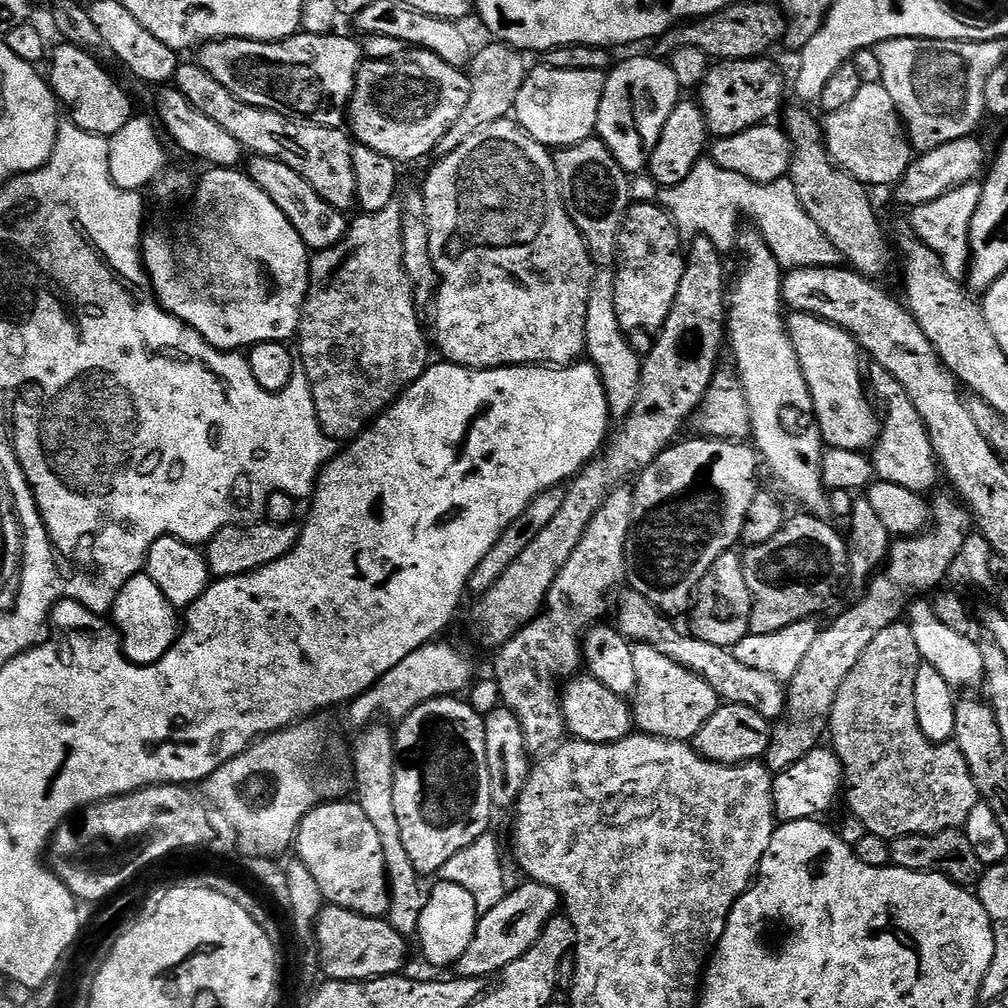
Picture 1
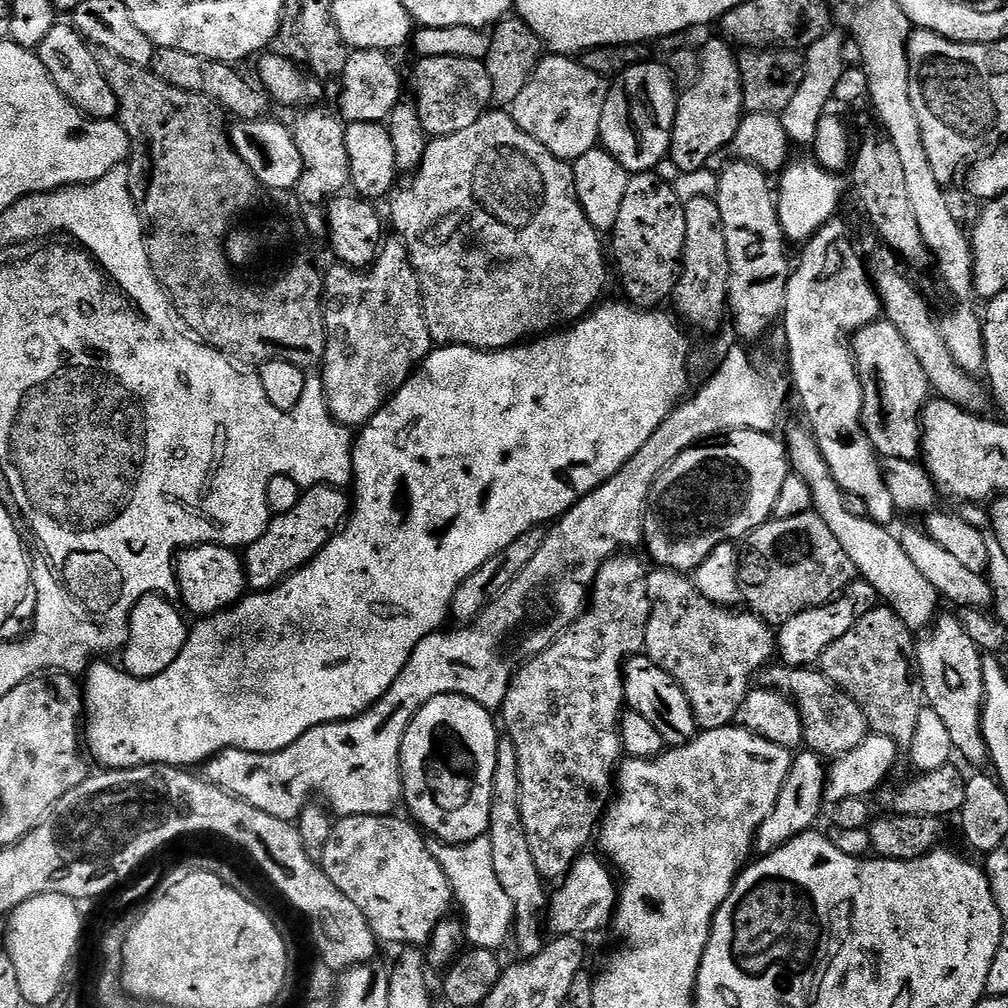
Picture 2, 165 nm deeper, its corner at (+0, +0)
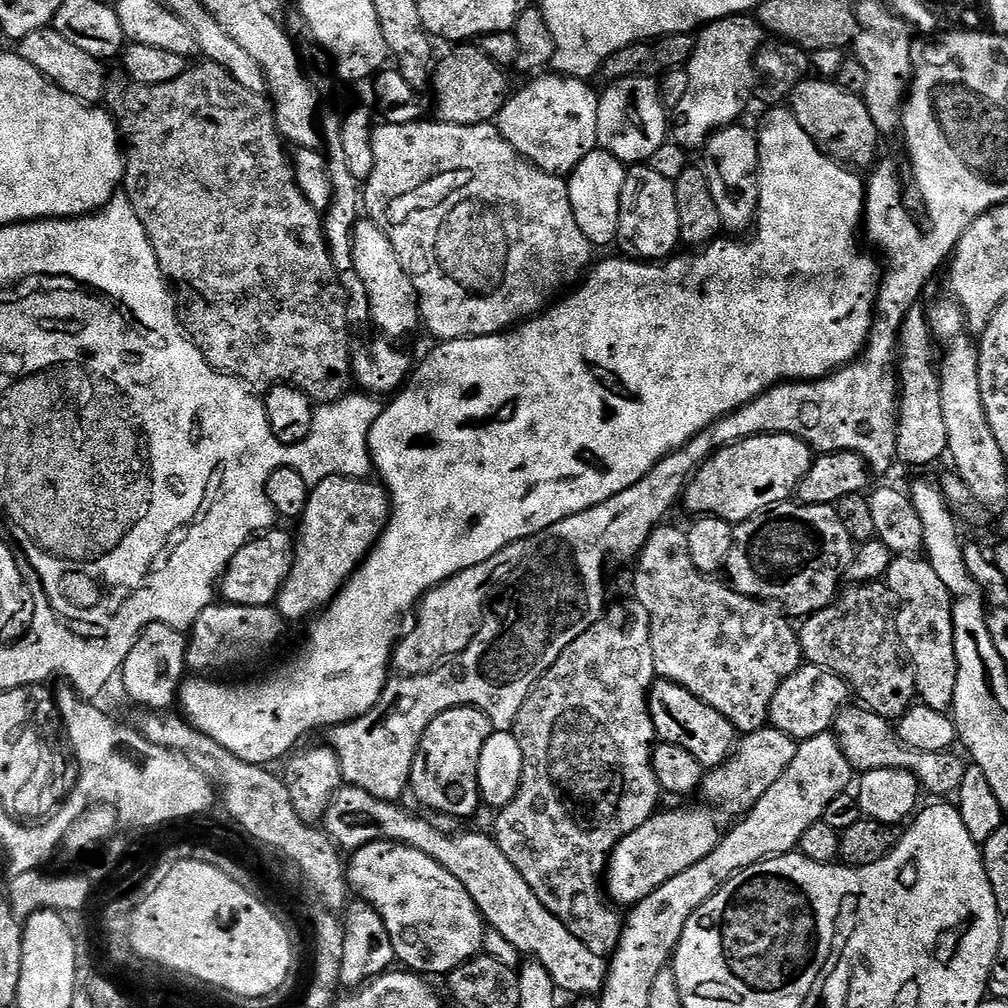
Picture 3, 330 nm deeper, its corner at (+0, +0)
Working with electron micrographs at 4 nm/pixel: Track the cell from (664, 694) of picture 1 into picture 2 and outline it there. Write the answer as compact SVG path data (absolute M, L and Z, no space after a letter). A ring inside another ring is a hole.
M649 571L648 585L652 595L652 613L646 626L644 652L662 670L666 670L666 674L673 676L678 686L682 686L701 729L718 730L729 727L736 720L738 710L758 674L769 667L777 655L776 632L765 620L753 616L747 610L736 612L740 610L729 610L711 604L699 592L695 583L679 572Z

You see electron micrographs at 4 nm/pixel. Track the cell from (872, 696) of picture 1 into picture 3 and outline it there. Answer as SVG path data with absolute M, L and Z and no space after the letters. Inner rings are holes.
M880 586L850 588L799 625L800 651L807 663L838 674L863 707L887 720L899 721L917 699L916 679L896 629L893 605L888 605L889 593Z

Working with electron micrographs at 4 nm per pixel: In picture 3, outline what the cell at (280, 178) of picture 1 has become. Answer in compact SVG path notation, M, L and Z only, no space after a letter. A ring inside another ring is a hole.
M362 218L354 226L352 233L354 234L354 270L366 286L371 323L373 325L376 323L376 328L380 331L377 333L400 342L403 336L410 335L422 324L420 305L414 286L406 270L402 270L402 262L383 228L378 227L372 220Z

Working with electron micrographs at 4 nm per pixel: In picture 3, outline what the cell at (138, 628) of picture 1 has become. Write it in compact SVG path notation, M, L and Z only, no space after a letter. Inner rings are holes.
M152 624L132 641L122 669L124 692L144 710L168 710L178 700L180 685L186 676L186 636L165 624Z

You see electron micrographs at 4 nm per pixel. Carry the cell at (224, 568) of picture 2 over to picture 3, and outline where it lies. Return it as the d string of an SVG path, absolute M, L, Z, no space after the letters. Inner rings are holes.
M269 530L249 540L238 554L228 563L224 575L220 577L218 592L227 603L242 606L262 606L267 608L275 605L276 596L286 582L292 565L294 536L289 532Z

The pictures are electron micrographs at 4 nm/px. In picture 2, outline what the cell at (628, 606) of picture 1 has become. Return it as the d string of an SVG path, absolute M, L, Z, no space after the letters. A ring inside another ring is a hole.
M776 662L759 673L759 683L765 688L772 689L773 692L783 692L785 696L791 698L798 705L804 718L804 748L809 752L816 752L822 758L835 758L850 754L859 744L864 743L864 739L870 735L870 729L866 722L866 714L862 714L862 708L850 694L843 692L826 674L815 667L790 668L783 663Z

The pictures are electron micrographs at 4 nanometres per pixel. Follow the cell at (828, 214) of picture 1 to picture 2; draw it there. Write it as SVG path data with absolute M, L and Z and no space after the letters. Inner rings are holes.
M879 247L866 256L866 272L876 287L876 293L880 295L883 319L889 320L897 328L898 334L906 338L906 346L910 346L922 370L926 370L929 389L935 395L937 392L941 401L949 400L968 412L983 413L983 408L990 404L985 385L981 381L980 385L973 373L962 370L962 366L954 362L954 354L950 354L950 346L946 346L946 338L942 338L940 325L937 317L932 317L932 308L927 298L900 273L895 253L889 247Z

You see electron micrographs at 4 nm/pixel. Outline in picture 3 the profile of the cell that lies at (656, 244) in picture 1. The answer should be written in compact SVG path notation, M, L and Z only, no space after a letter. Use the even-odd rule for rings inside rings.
M641 162L629 167L622 186L620 217L615 243L625 257L645 262L663 262L681 247L678 226L678 202L674 198L674 180L656 168Z

